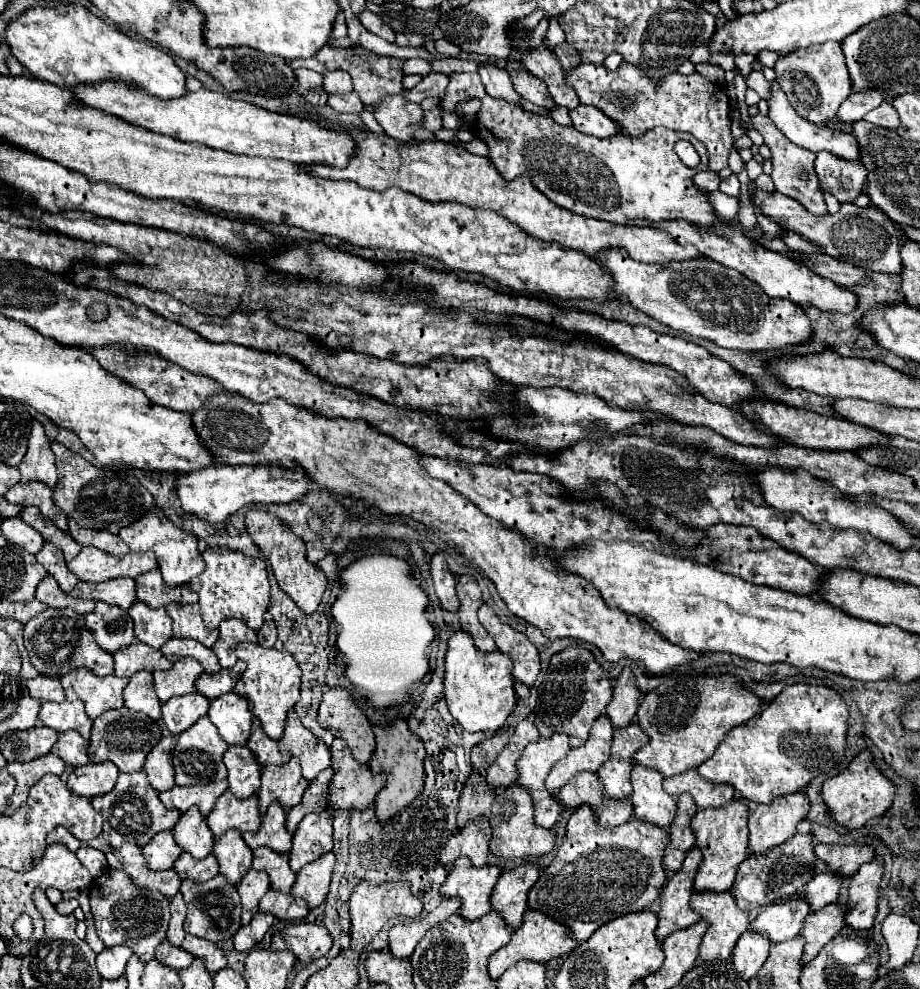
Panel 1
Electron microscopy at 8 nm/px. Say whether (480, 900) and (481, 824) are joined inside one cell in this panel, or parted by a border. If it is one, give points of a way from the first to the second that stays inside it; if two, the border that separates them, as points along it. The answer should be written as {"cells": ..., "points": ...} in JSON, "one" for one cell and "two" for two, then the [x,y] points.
{"cells":"two","points":[[449,870],[452,868],[454,861],[456,861],[456,859],[459,859],[460,857],[469,857],[474,867],[483,867],[484,865],[487,865]]}

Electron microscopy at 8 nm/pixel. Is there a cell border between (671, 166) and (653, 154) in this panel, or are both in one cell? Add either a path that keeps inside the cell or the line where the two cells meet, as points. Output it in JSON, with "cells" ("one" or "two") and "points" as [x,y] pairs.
{"cells":"one","points":[[669,167]]}

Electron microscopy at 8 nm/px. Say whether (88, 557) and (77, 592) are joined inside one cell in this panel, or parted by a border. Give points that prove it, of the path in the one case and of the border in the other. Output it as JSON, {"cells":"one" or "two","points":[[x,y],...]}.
{"cells":"two","points":[[79,581],[98,584],[109,581],[110,579],[117,579],[118,577],[131,577],[135,580]]}

